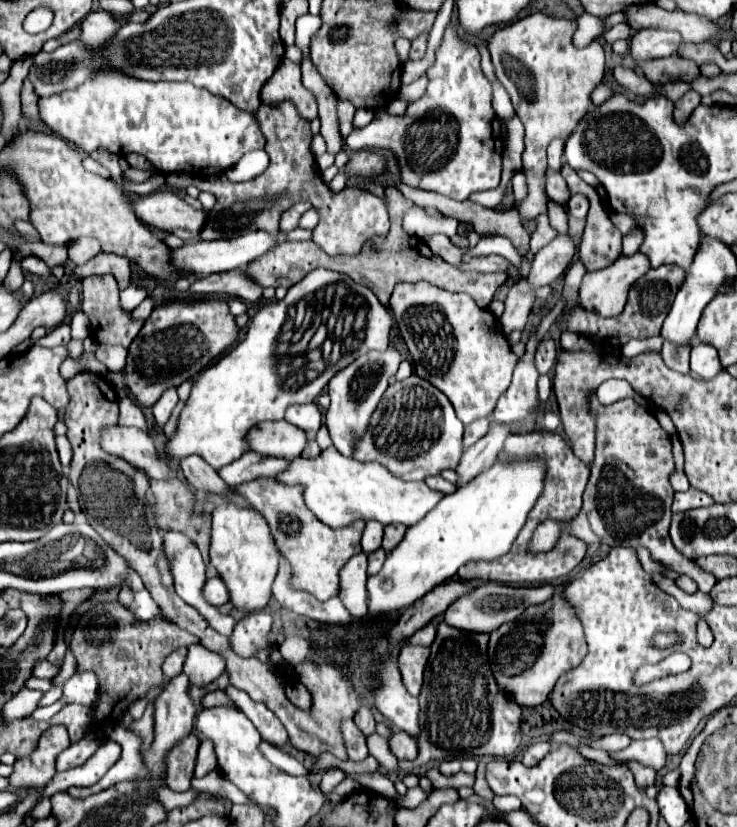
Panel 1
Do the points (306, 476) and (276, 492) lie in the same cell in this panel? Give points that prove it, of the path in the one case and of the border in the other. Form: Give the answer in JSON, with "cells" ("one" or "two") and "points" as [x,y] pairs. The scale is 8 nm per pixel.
{"cells":"two","points":[[275,478],[276,481],[284,483],[284,485],[300,486],[303,489],[304,501],[308,509],[322,523],[330,526]]}

